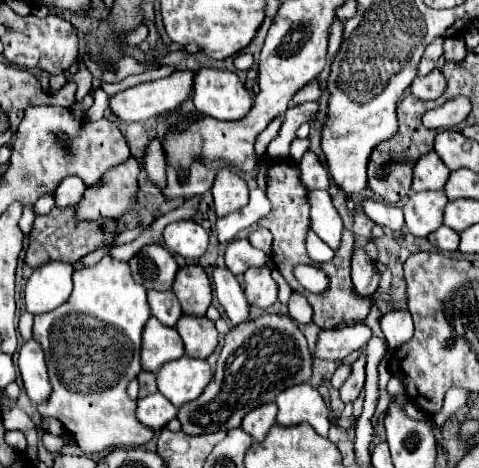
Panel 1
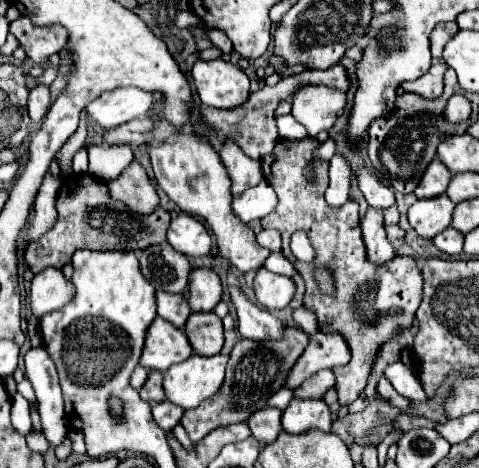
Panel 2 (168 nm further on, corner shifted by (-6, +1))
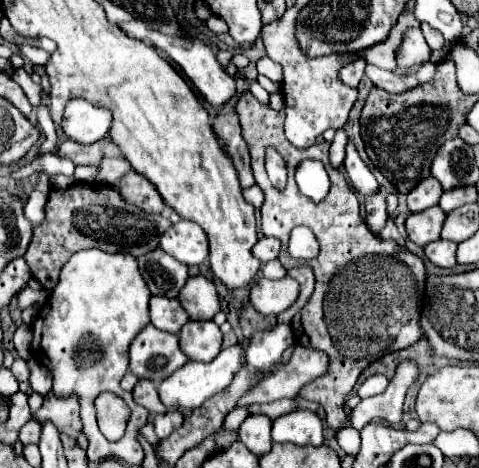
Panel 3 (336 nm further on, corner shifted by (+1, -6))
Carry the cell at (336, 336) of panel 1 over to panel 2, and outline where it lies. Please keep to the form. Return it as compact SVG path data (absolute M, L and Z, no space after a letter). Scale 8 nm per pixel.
M315 332L309 336L309 346L291 370L291 376L287 378L287 388L301 386L309 376L313 376L321 368L335 368L345 366L351 360L351 348L347 340L339 332Z

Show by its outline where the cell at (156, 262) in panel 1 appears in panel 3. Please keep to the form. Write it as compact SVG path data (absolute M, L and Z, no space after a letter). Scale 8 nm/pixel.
M160 247L150 251L148 255L138 257L138 265L152 295L178 297L188 279L188 267L164 253L164 249Z

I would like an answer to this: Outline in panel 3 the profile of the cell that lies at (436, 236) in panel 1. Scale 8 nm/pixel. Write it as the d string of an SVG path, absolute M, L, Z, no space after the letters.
M444 239L432 241L424 247L424 253L438 267L448 267L448 269L456 267L456 243L452 241L444 241Z

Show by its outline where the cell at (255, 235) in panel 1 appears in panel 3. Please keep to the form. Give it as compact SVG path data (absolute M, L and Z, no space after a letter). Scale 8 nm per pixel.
M262 237L262 239L258 239L258 243L252 249L254 257L260 259L262 263L268 263L268 261L276 259L278 251L280 251L280 241L274 239L274 237Z

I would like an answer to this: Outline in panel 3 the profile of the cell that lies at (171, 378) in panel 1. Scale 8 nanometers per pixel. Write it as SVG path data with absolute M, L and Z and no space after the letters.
M232 345L228 349L222 349L218 353L218 357L210 363L200 363L200 361L188 361L184 367L180 367L180 371L176 371L176 375L170 375L168 379L164 379L164 383L160 383L158 387L158 393L160 393L160 399L162 403L172 409L176 405L180 405L182 409L186 411L192 411L196 407L200 407L206 399L214 397L216 393L224 391L234 375L238 373L238 369L244 365L244 359L242 359L242 349L244 345Z

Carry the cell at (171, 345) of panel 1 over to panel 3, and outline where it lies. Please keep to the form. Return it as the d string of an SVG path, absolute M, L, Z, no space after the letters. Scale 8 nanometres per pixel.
M148 323L132 339L128 353L130 371L154 383L162 383L188 361L188 357L180 351L178 337L156 329L152 323Z

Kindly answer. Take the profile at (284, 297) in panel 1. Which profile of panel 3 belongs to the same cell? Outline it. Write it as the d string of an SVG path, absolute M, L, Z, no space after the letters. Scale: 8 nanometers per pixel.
M308 265L306 267L292 267L292 269L288 269L288 275L294 277L300 283L300 297L288 311L284 311L284 313L280 313L276 317L278 323L290 323L292 317L306 305L306 301L310 299L312 291L314 291L314 273L312 273L312 269Z

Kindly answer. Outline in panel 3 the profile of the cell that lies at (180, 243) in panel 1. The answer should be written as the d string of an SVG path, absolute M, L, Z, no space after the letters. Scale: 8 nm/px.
M194 221L174 223L160 239L160 247L184 265L200 265L208 257L208 239Z

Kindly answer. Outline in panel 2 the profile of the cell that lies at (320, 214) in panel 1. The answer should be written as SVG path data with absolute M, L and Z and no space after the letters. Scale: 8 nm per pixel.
M335 154L329 162L329 188L325 190L325 202L331 208L339 208L349 200L349 174L345 158Z

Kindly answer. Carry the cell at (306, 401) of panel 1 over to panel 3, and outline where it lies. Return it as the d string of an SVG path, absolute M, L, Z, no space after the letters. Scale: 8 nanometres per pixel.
M290 411L272 421L274 443L294 443L294 445L322 445L322 421L312 411Z

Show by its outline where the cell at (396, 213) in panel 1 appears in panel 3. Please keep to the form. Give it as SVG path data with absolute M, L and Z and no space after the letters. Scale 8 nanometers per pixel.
M348 141L348 145L346 145L344 169L346 169L346 173L348 173L350 181L352 181L352 187L354 187L360 195L368 197L368 195L372 195L372 193L378 191L378 181L376 181L374 173L372 173L372 171L366 167L366 163L360 159L360 155L358 155L358 151L356 151L356 145L354 145L352 141Z

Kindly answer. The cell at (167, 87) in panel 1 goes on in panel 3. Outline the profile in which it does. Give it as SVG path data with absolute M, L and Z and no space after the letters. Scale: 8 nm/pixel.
M70 99L64 107L64 117L60 123L62 133L84 145L92 145L108 135L108 127L112 123L112 115L108 111L94 107L86 99Z

